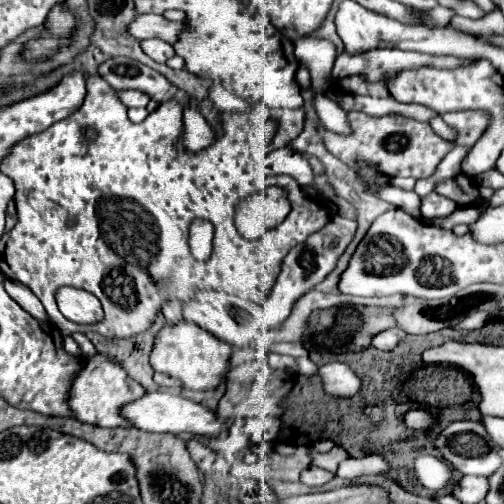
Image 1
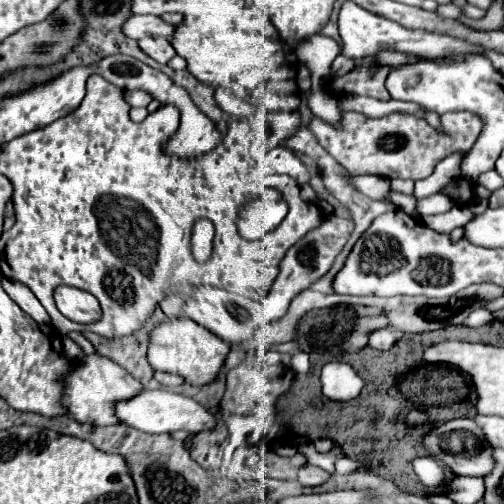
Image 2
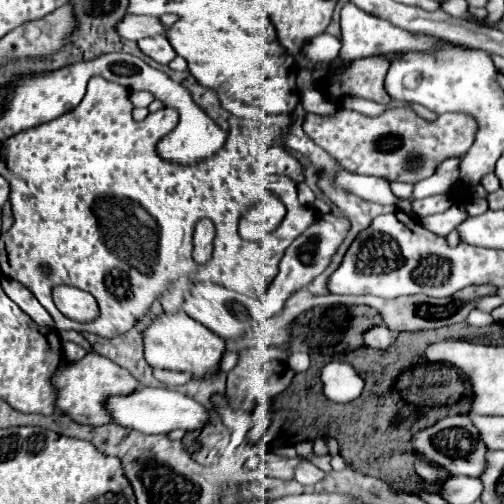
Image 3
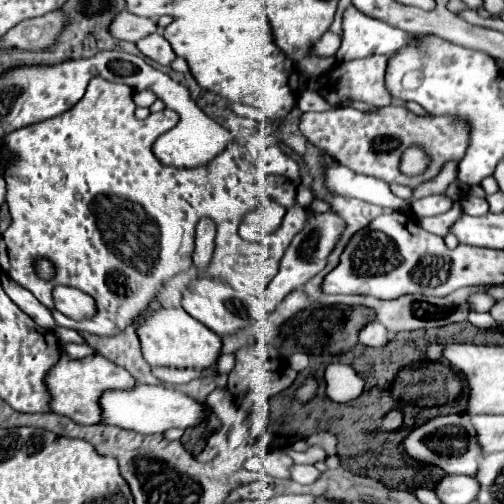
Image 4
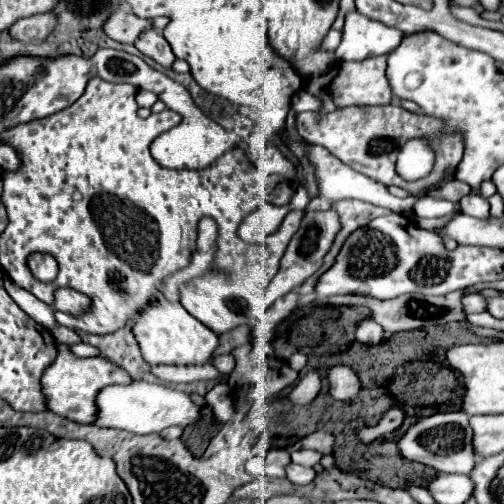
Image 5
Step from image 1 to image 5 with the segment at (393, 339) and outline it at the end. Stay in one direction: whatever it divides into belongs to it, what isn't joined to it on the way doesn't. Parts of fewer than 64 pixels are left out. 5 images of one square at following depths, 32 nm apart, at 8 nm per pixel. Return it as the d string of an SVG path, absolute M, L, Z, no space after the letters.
M372 318L360 320L358 326L356 326L356 340L358 342L368 342L368 344L382 342L384 340L384 330Z

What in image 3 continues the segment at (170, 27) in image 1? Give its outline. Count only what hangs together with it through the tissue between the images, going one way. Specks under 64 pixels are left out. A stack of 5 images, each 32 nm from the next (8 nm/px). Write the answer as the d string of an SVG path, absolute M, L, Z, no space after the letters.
M124 14L122 20L116 24L116 34L124 40L140 40L144 36L154 36L154 34L164 34L166 26L160 24L160 20L152 16L134 16L134 14Z

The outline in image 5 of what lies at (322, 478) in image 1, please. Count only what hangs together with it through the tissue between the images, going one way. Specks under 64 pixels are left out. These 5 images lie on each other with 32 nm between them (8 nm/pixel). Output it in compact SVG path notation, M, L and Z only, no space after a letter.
M290 464L290 466L286 468L286 476L288 476L288 480L294 482L294 484L308 484L308 482L316 476L316 472L314 472L312 468L304 468L304 466Z

